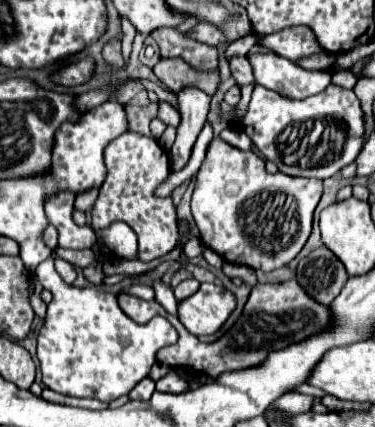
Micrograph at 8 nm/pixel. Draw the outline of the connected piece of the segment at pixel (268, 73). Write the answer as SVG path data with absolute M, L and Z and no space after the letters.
M256 52L248 54L246 58L252 64L256 84L274 92L282 92L282 96L306 98L320 94L330 86L330 72L304 70L296 62L280 58L274 52Z

